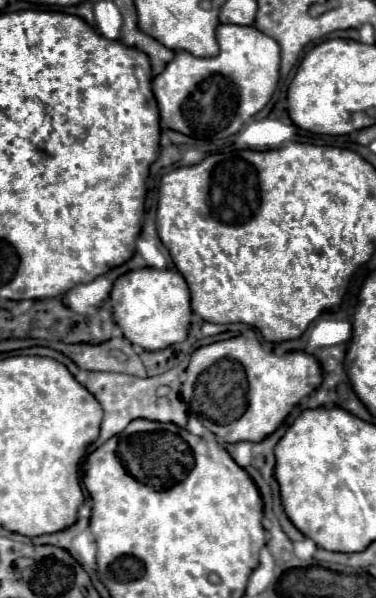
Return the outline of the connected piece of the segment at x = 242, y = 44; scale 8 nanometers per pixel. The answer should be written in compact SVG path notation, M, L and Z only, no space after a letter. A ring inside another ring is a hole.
M220 24L216 28L216 40L220 44L218 56L196 58L190 52L176 52L174 60L152 80L152 90L158 100L162 122L180 134L198 140L220 140L236 134L254 114L258 114L272 98L278 84L280 70L280 50L274 38L262 34L254 26Z

